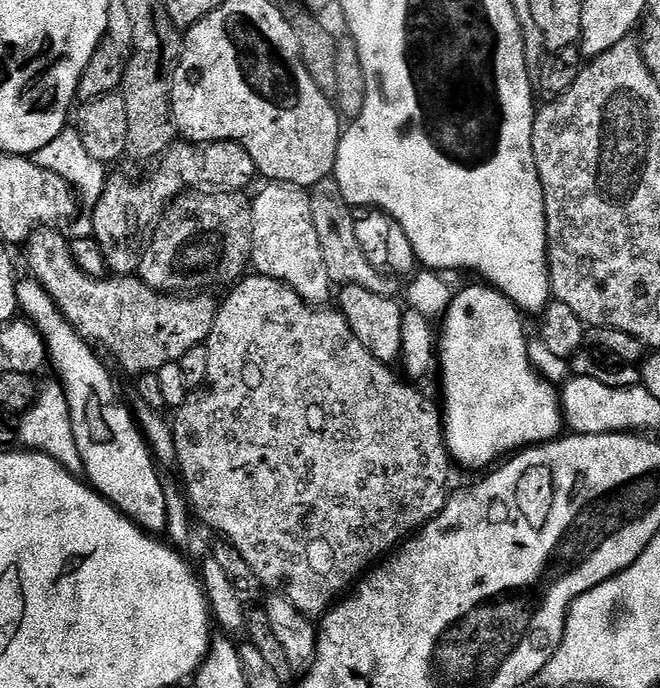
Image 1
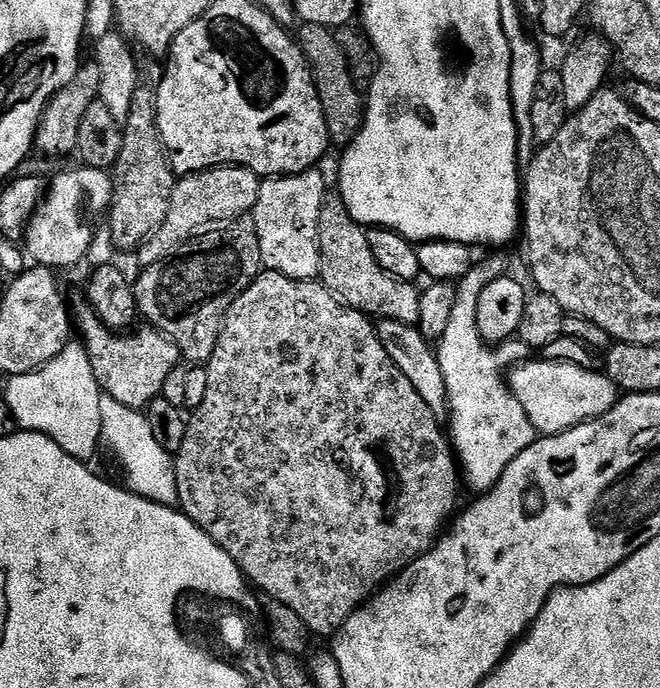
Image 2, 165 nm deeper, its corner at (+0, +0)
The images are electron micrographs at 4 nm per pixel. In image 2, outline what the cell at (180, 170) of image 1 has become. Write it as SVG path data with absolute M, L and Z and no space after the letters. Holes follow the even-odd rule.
M225 166L222 168L207 168L201 172L192 172L189 176L179 177L172 185L172 199L168 202L168 213L164 219L164 224L160 231L155 233L154 238L139 249L141 265L147 266L163 260L169 252L180 247L185 240L192 239L193 236L211 229L213 226L220 226L223 220L232 220L235 216L251 213L256 204L256 198L260 193L261 177L248 168L237 168L235 166Z

